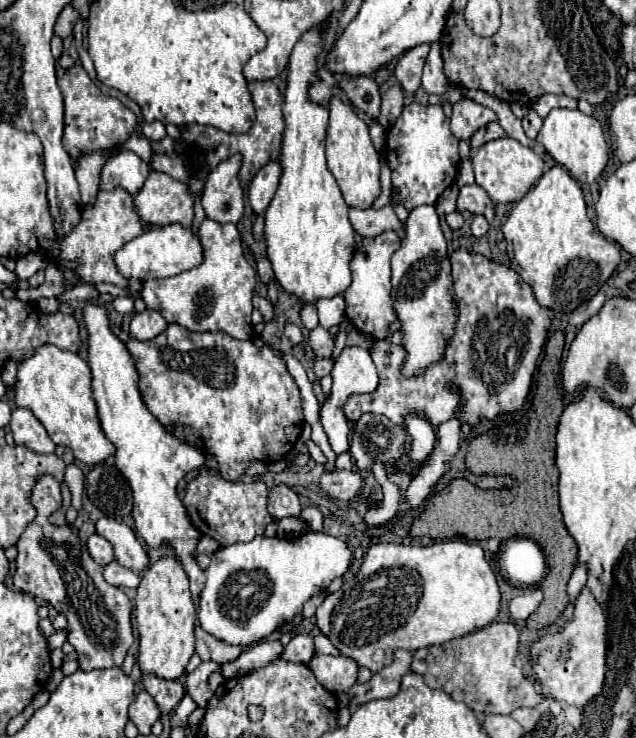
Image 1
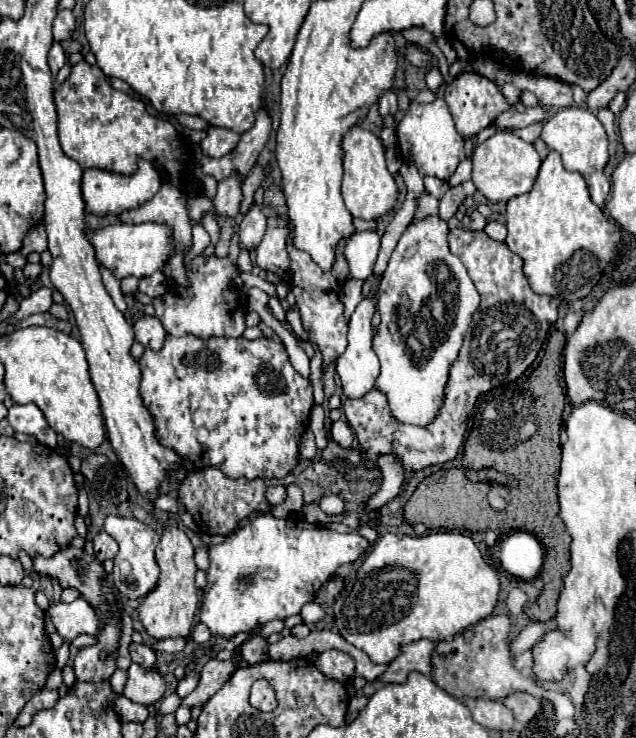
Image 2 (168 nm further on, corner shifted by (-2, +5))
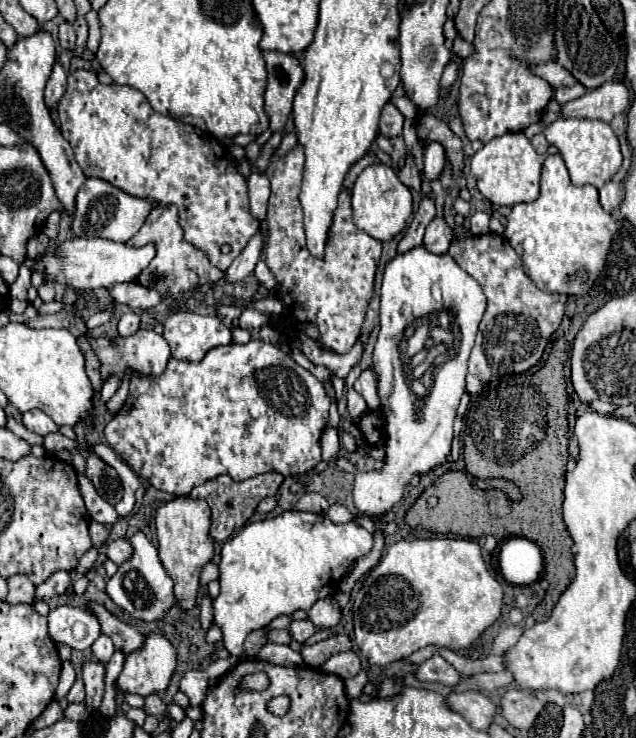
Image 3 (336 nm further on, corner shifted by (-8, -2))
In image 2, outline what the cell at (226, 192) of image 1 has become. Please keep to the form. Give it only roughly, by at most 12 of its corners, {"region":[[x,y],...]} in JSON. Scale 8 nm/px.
{"region":[[266,107],[242,133],[234,153],[220,159],[202,157],[206,175],[222,181],[238,171],[242,177],[256,163],[272,131]]}

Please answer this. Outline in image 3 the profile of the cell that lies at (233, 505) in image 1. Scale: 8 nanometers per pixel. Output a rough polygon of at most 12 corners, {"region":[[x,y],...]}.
{"region":[[276,472],[244,482],[218,476],[190,498],[210,506],[210,536],[226,542],[262,498],[282,484]]}

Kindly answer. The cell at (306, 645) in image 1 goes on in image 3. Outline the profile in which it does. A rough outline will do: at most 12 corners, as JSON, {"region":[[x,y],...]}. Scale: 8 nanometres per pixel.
{"region":[[310,620],[290,624],[292,640],[304,642],[316,632]]}

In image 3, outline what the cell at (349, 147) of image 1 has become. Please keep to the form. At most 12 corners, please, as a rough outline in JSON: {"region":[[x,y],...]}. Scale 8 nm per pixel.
{"region":[[392,166],[352,186],[354,224],[384,242],[406,226],[412,194]]}

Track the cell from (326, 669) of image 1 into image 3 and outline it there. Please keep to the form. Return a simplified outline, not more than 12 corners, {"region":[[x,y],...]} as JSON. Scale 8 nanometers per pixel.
{"region":[[342,652],[326,660],[324,672],[342,680],[360,672],[360,658]]}

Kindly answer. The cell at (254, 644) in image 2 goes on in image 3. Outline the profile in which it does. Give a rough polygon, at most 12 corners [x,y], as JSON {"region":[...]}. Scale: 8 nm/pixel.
{"region":[[264,644],[258,660],[280,666],[304,666],[290,646]]}

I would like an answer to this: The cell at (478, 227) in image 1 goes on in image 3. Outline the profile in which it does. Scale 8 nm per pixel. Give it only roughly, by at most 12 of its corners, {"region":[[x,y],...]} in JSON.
{"region":[[474,212],[470,232],[474,236],[488,234],[488,214]]}

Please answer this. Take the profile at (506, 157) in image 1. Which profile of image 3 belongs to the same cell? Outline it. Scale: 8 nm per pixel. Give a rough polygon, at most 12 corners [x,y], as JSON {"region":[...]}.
{"region":[[524,132],[490,140],[472,158],[494,206],[534,202],[542,158]]}

